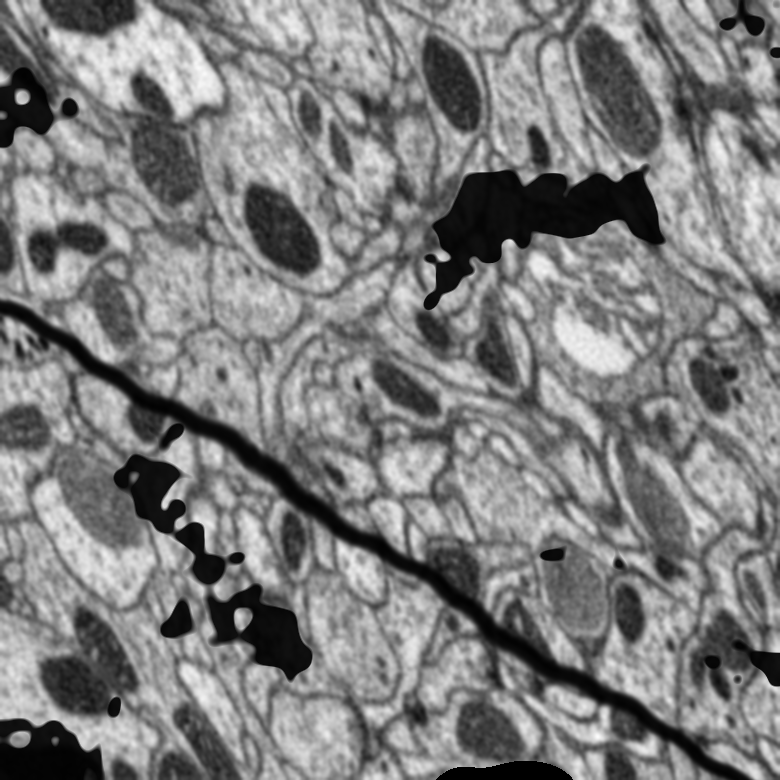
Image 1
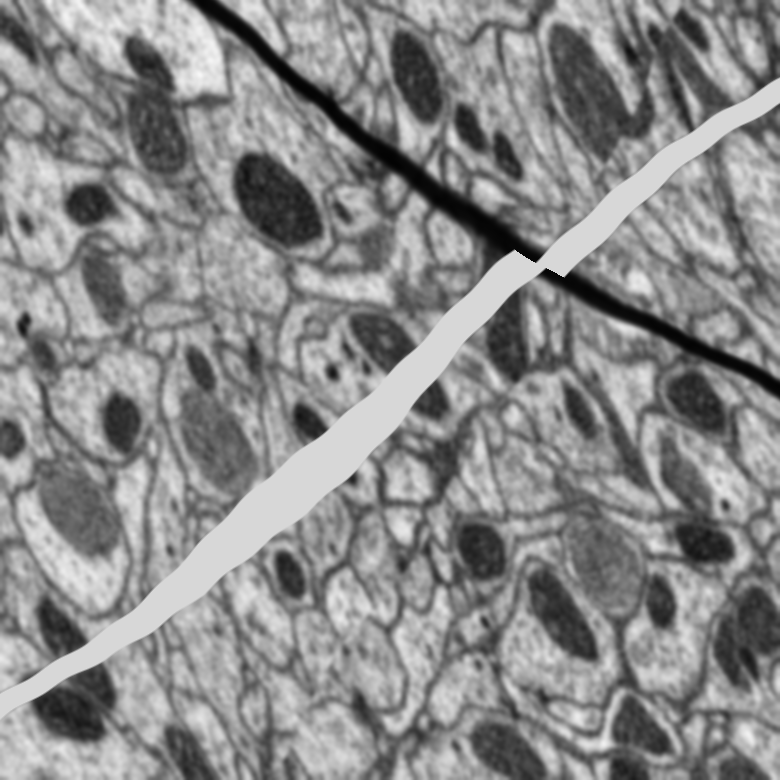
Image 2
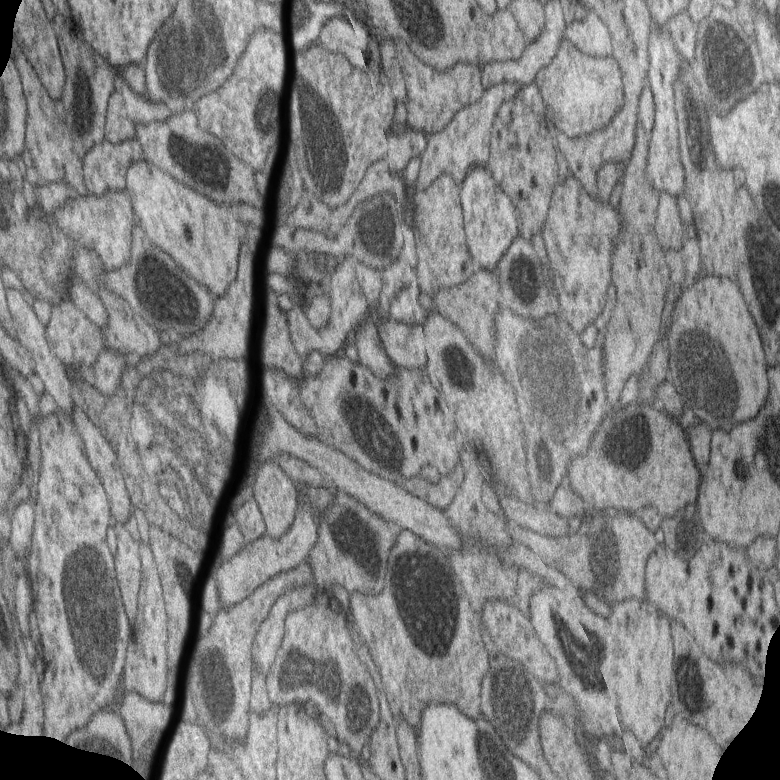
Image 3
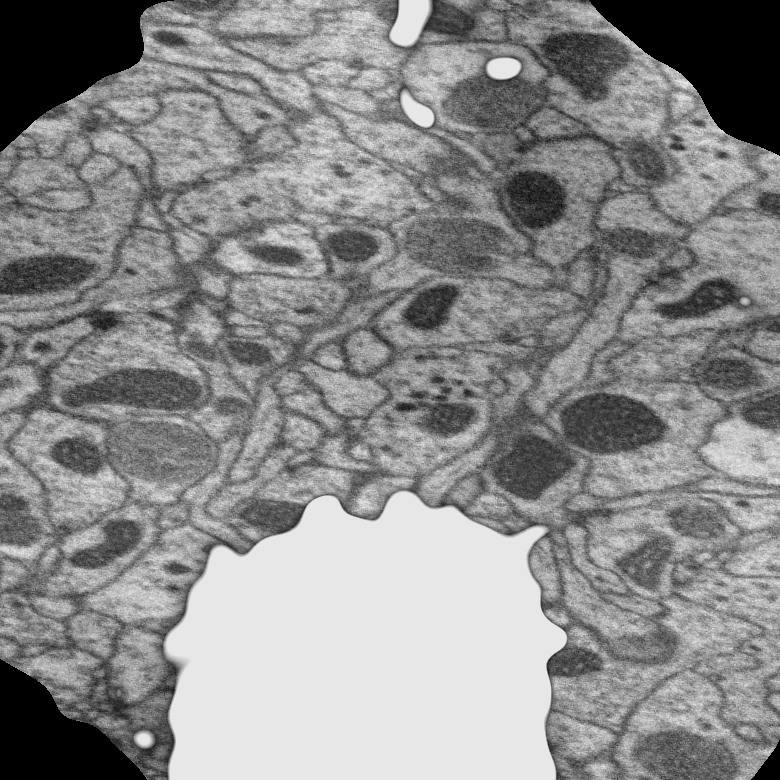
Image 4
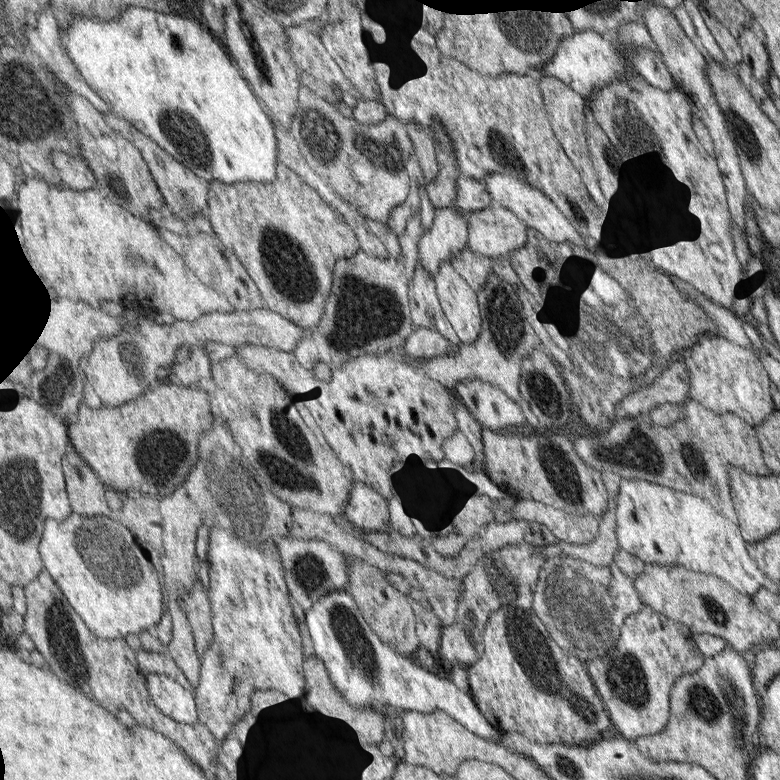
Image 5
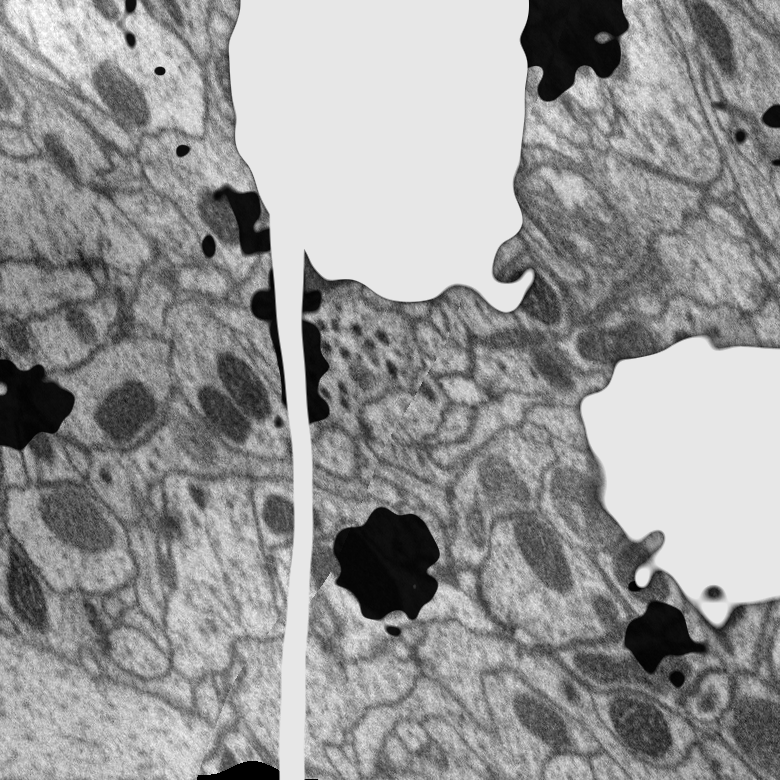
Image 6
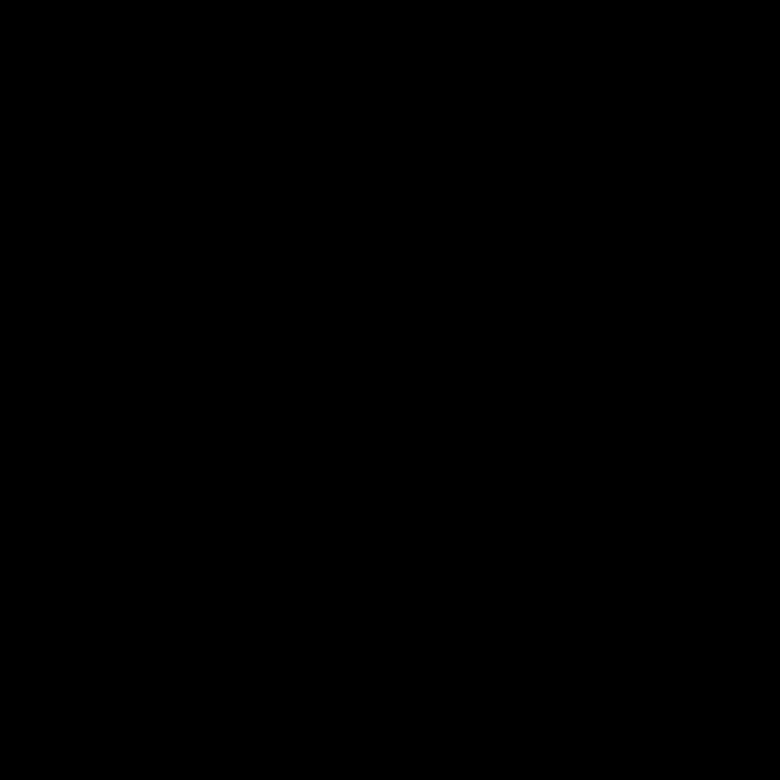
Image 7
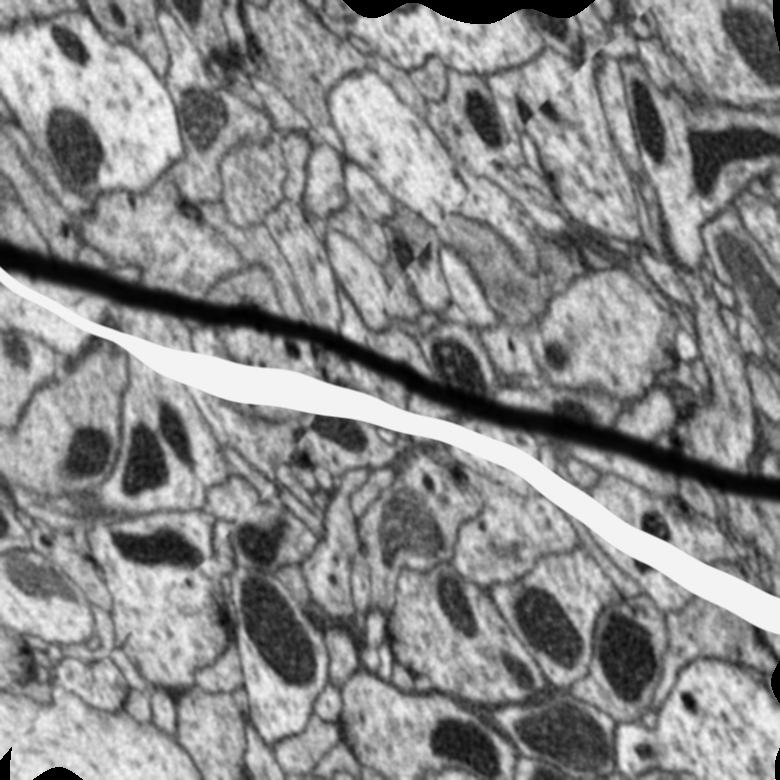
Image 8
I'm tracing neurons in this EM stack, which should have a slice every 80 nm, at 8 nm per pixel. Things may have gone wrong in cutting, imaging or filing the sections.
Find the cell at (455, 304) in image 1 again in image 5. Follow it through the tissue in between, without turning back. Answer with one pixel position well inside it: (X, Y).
(461, 303)

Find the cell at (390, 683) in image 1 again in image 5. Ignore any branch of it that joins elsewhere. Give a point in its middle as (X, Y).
(366, 727)

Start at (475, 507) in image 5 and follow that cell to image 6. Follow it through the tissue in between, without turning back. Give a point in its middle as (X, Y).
(457, 427)

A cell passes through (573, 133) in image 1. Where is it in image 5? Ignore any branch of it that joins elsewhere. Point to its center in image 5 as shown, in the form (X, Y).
(566, 109)

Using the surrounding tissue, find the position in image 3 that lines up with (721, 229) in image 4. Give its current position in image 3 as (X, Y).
(648, 636)

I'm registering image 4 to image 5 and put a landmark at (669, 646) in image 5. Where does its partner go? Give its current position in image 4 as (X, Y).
(85, 502)

